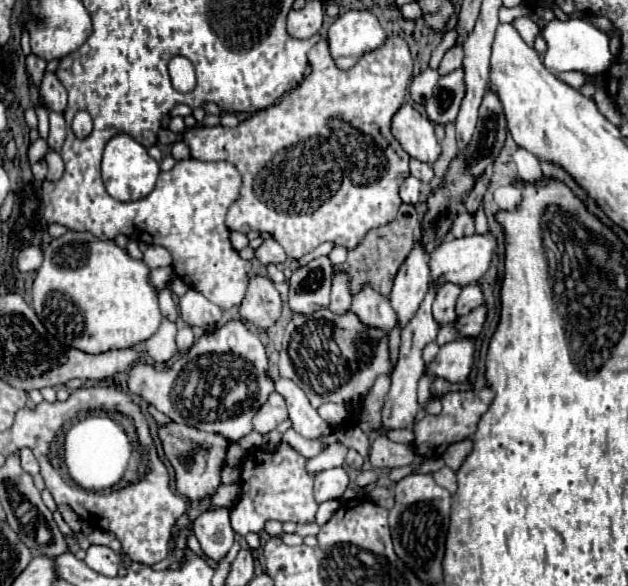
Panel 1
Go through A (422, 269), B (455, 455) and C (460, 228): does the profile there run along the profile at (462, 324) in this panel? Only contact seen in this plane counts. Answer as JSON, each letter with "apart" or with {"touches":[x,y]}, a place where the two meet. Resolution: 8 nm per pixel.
{"A":"apart","B":"apart","C":"apart"}

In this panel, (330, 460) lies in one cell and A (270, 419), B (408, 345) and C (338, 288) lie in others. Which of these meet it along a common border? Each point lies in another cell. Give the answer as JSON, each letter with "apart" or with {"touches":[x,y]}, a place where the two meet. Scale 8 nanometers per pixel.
{"A":"apart","B":"apart","C":"apart"}

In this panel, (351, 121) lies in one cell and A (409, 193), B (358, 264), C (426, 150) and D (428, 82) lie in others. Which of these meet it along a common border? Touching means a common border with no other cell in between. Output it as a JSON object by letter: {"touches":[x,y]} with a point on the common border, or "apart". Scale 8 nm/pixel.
{"A":{"touches":[400,187]},"B":{"touches":[377,227]},"C":{"touches":[402,147]},"D":{"touches":[409,84]}}

